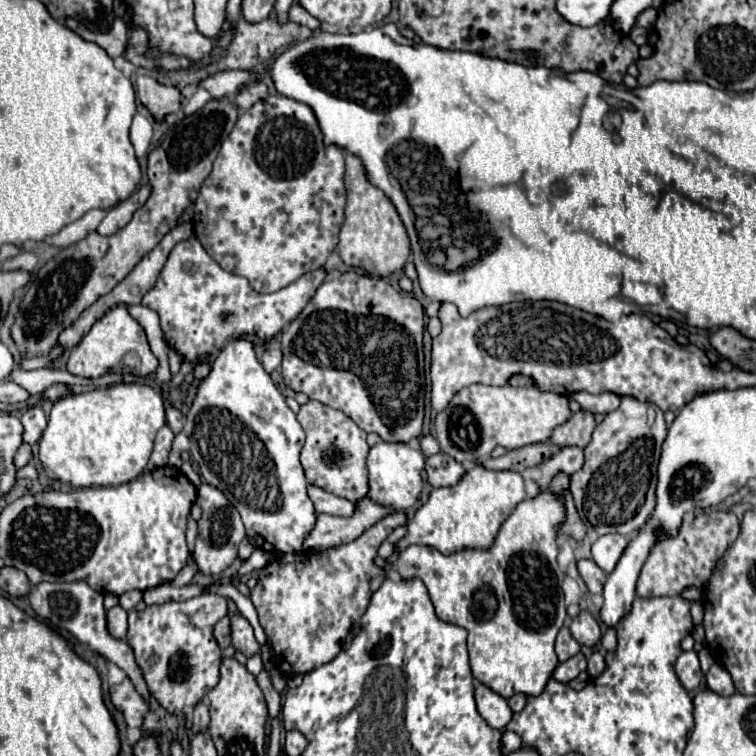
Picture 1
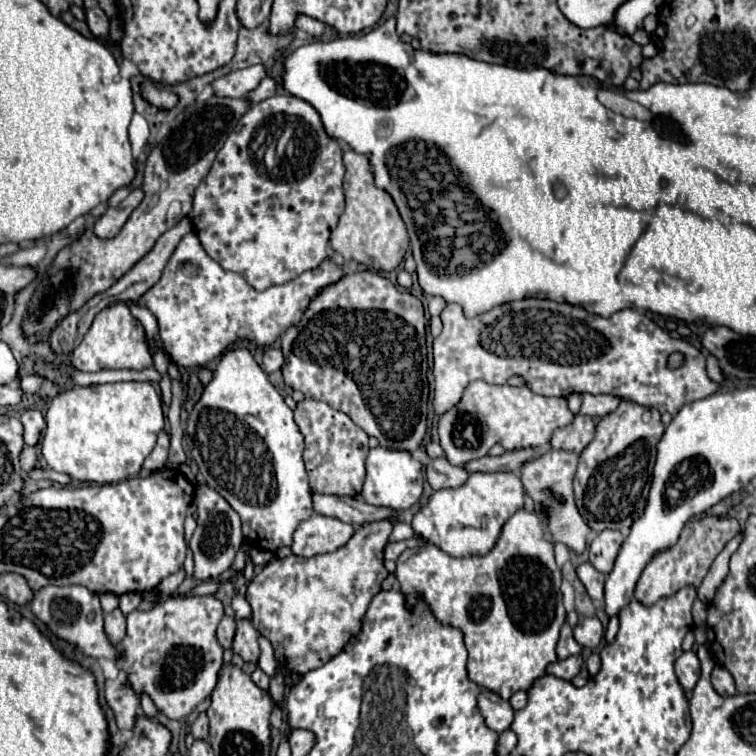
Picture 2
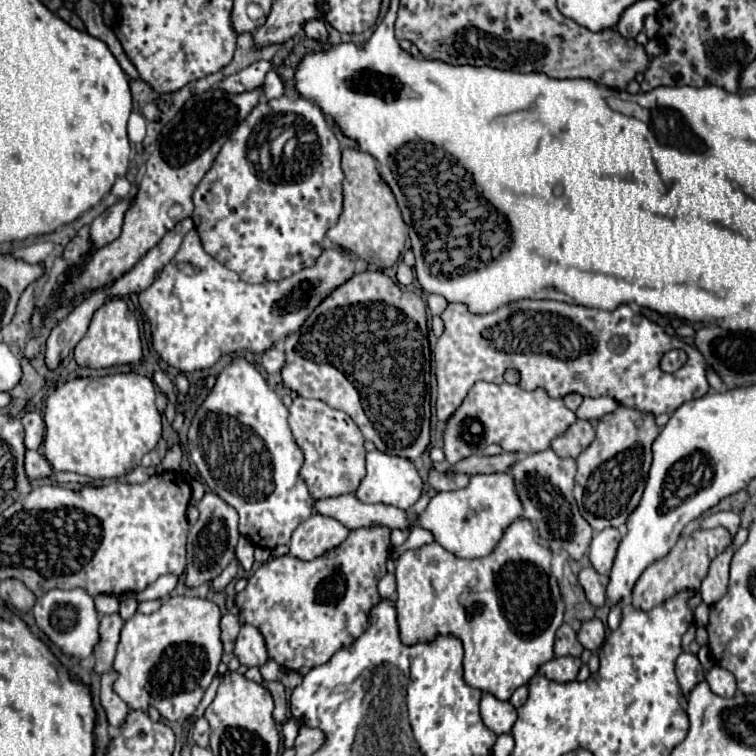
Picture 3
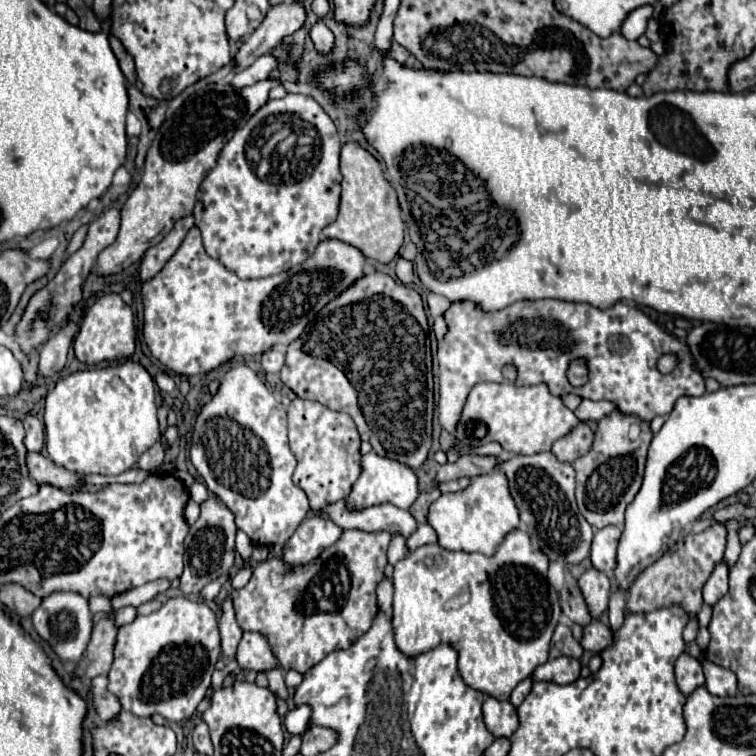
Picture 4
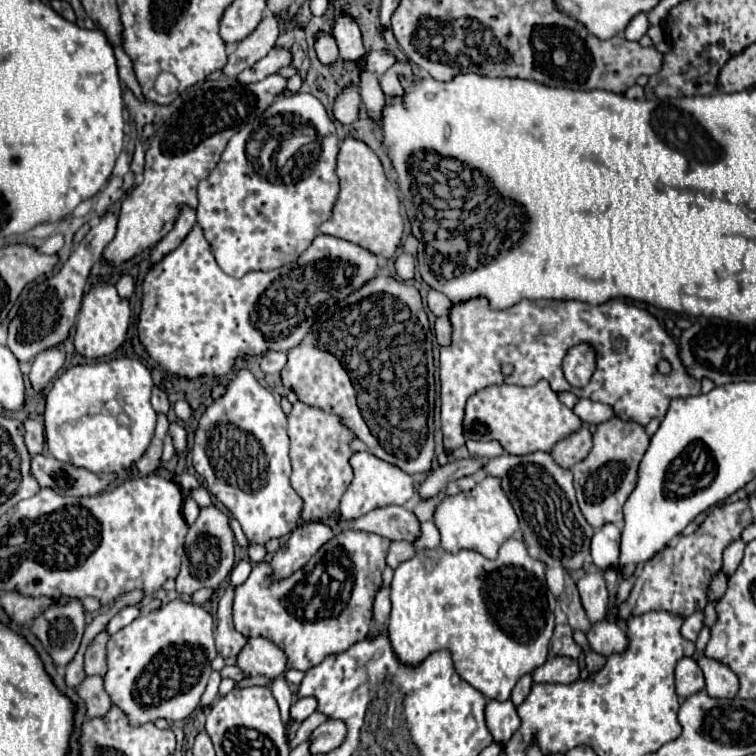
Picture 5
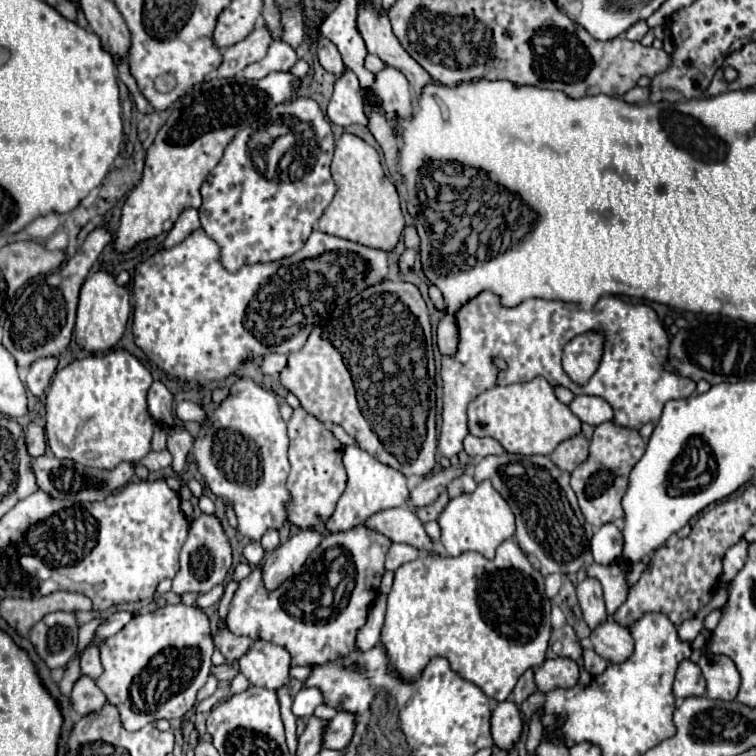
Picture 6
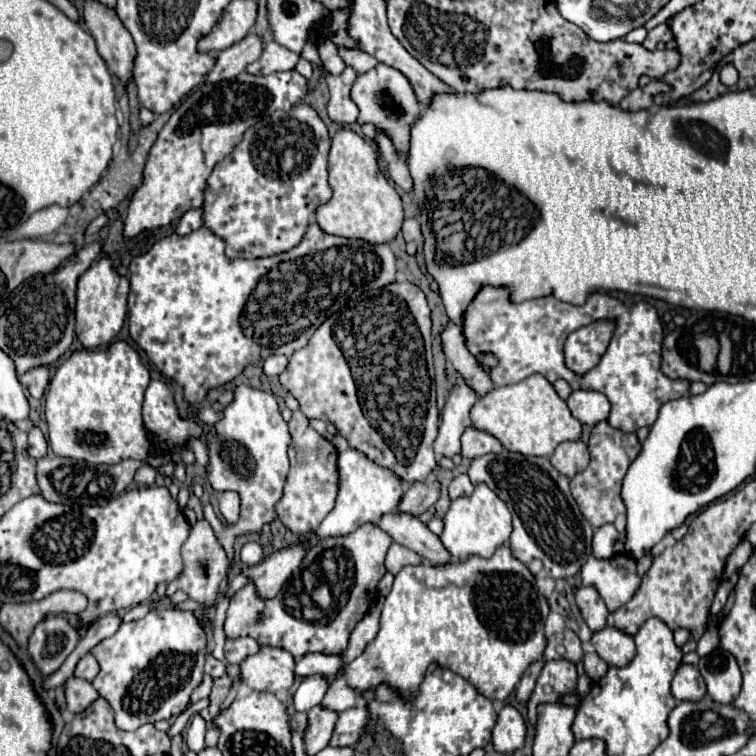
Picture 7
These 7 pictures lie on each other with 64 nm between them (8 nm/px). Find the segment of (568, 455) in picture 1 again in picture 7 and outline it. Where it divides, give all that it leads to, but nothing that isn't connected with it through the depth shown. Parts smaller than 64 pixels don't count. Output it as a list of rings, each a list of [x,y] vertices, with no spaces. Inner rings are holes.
[[[508,450],[484,454],[470,462],[468,476],[474,486],[486,484],[508,506],[514,526],[508,542],[512,556],[522,564],[530,564],[538,558],[544,564],[544,576],[558,580],[578,574],[592,556],[594,530],[578,510],[568,488],[568,478],[562,476],[548,458],[522,456]]]

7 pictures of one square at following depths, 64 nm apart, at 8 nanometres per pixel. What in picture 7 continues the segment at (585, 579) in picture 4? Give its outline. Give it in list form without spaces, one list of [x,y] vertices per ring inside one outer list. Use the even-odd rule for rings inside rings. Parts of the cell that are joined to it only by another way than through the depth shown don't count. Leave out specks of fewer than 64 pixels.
[[[580,586],[578,588],[576,604],[578,604],[578,608],[582,612],[582,618],[586,620],[588,628],[592,632],[598,632],[600,628],[606,626],[606,618],[608,618],[606,604],[592,586]]]

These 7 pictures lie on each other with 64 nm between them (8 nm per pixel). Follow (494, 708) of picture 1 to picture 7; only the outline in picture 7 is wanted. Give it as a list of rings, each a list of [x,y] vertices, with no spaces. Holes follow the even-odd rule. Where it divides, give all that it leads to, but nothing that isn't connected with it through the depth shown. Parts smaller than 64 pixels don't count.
[[[506,704],[496,720],[496,726],[492,730],[492,744],[496,752],[512,754],[520,750],[526,742],[526,722],[520,716],[520,712]]]

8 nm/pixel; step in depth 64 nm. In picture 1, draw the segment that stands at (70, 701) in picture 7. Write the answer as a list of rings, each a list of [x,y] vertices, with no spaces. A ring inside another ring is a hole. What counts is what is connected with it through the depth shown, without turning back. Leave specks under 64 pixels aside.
[[[124,678],[120,684],[110,686],[110,700],[116,710],[124,714],[128,736],[132,736],[134,730],[142,728],[142,716],[144,712],[148,712],[148,704],[142,700],[142,696],[136,692],[134,684],[128,678]]]

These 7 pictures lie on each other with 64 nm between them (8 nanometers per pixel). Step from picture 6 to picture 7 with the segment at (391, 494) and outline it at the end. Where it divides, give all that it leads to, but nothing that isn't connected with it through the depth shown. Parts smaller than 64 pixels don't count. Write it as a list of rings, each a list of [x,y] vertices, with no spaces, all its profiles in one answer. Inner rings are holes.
[[[352,448],[338,452],[338,478],[340,482],[338,482],[336,504],[330,510],[330,514],[324,518],[324,522],[314,530],[318,538],[344,536],[354,532],[358,526],[366,522],[378,524],[378,520],[384,514],[390,514],[396,510],[396,504],[404,494],[402,482],[396,480],[394,472],[388,472],[388,468],[380,468],[378,464],[372,464],[366,456],[360,456],[360,452]]]

